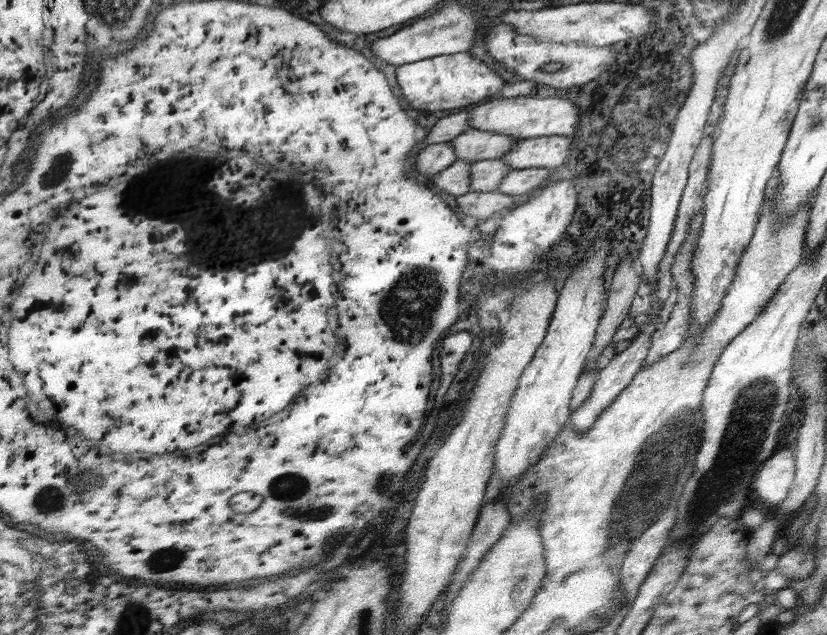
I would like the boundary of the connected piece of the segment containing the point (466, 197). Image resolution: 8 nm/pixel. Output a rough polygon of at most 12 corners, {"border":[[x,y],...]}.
{"border":[[468,192],[455,197],[466,216],[484,220],[526,202],[530,194],[508,196]]}

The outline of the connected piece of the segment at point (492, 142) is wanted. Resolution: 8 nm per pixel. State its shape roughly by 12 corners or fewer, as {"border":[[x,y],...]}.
{"border":[[470,128],[449,144],[458,160],[500,159],[520,139]]}

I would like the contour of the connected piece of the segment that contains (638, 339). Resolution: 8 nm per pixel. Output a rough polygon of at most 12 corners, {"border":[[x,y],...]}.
{"border":[[652,323],[599,371],[592,394],[570,415],[577,431],[633,382],[649,355]]}

